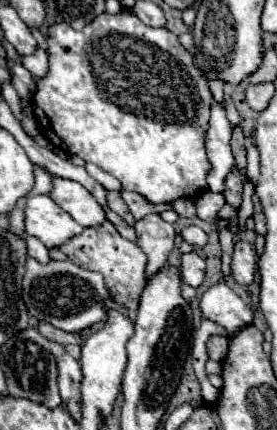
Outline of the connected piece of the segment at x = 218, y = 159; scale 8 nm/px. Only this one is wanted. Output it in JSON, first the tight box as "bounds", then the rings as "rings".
{"bounds":[206,103,234,193],"rings":[[[214,103],[206,135],[206,151],[212,163],[212,169],[208,173],[208,189],[214,193],[224,193],[224,179],[234,167],[234,155],[230,151],[230,133],[232,127],[226,119],[226,111],[218,103]]]}

